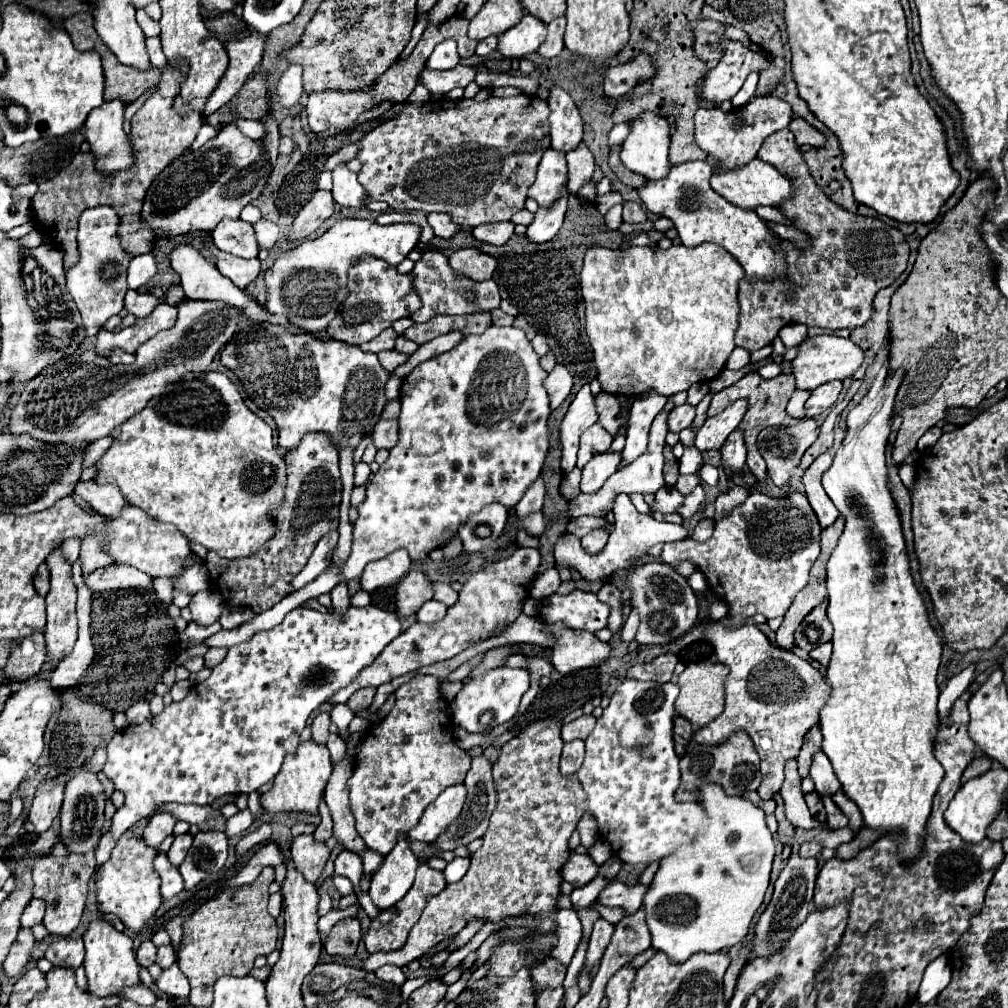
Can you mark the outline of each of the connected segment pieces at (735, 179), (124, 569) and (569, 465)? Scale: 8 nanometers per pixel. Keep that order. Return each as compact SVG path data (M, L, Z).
M754 158L750 164L736 170L714 172L710 184L722 198L744 210L756 210L758 206L780 206L792 196L792 180L760 158Z
M106 566L106 568L98 568L94 570L88 578L86 578L86 586L94 592L102 592L102 590L124 590L124 588L140 588L140 590L152 590L154 588L154 580L130 566Z
M584 384L574 396L568 412L560 422L560 446L562 446L560 466L564 472L570 472L576 466L580 434L588 430L592 424L596 424L596 420L598 420L598 412L594 408L590 386Z

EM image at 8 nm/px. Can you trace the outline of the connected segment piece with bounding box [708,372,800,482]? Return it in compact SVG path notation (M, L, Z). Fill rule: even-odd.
M748 372L744 378L740 378L738 382L734 382L732 386L716 392L712 396L712 402L710 402L710 408L708 408L708 416L716 416L720 414L724 408L732 406L736 400L748 400L748 410L740 422L740 430L744 432L744 442L746 442L746 450L748 450L748 458L746 458L746 464L748 464L748 470L750 474L756 476L758 482L764 482L766 480L766 464L764 464L764 458L758 454L758 448L756 448L756 438L760 434L762 428L768 428L768 426L794 426L798 424L800 420L798 418L792 418L786 414L786 404L792 396L792 392L796 390L794 386L796 382L792 380L792 374L780 374L776 378L770 378L770 380L764 380L758 372Z

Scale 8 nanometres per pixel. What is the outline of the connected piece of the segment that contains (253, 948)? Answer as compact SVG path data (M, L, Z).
M268 866L260 872L260 876L252 882L246 884L242 888L226 888L224 892L220 892L216 898L212 898L210 902L202 904L194 914L190 914L190 918L182 924L184 928L184 936L178 948L178 966L180 970L186 974L188 982L190 982L190 1004L192 1006L210 1006L212 1004L212 986L216 982L216 978L230 974L230 976L244 976L252 970L256 956L260 954L270 954L276 948L278 942L278 926L276 920L268 914L266 904L268 904L268 886L274 882L274 868Z

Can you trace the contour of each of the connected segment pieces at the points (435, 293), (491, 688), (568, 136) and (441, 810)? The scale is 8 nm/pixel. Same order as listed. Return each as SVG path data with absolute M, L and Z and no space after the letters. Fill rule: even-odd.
M436 250L422 252L422 258L414 264L412 274L414 275L412 288L416 290L422 302L420 310L412 312L410 316L412 322L426 322L438 314L472 314L472 312L482 312L482 310L494 310L500 306L500 292L494 280L474 282L470 278L456 276L452 268L448 266L448 258ZM454 286L456 286L456 292L454 292Z
M504 666L504 668L492 670L482 680L468 682L458 692L458 696L454 698L452 708L450 708L452 710L452 720L454 720L454 724L462 726L468 732L476 732L476 734L490 732L494 726L504 724L506 720L510 720L516 714L520 698L528 690L528 686L530 686L530 676L528 676L528 670L524 670L524 668L508 668L508 666ZM484 712L492 712L492 722L486 728L480 726L480 716Z
M552 86L548 94L548 106L552 148L562 152L574 150L582 140L582 118L574 100L560 86Z
M464 784L448 786L448 790L444 790L432 804L428 804L418 826L410 830L408 838L422 842L436 840L436 836L440 836L440 832L446 832L448 824L452 824L452 820L460 816L464 798L466 798Z

